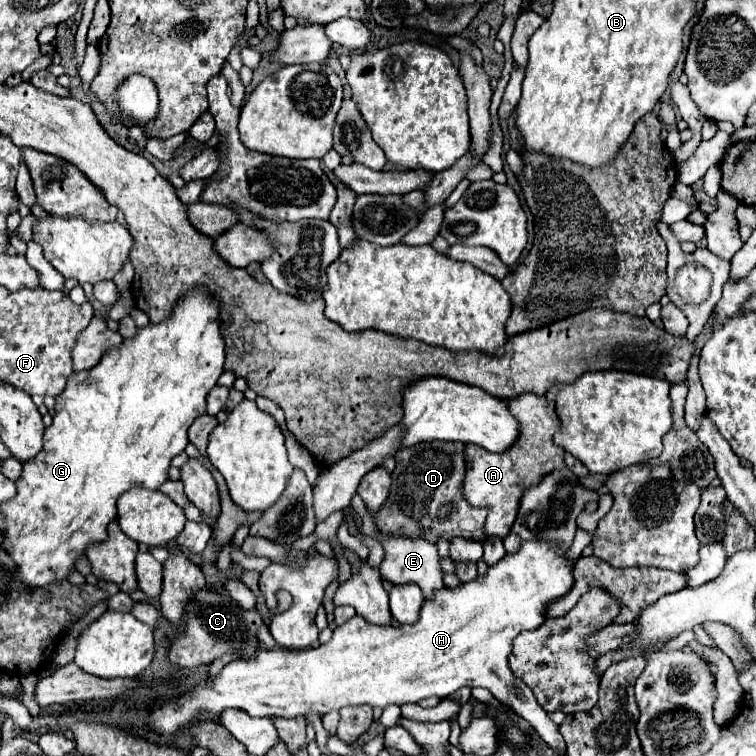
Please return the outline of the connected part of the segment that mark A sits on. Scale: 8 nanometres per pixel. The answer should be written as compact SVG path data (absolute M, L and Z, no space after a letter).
M524 393L522 397L516 397L508 401L510 411L520 421L520 437L518 441L504 451L502 455L490 453L478 445L466 445L466 479L464 479L464 495L470 505L474 507L486 507L486 533L492 537L504 539L516 519L520 499L524 491L536 483L540 483L540 477L546 477L554 469L564 469L564 449L552 441L554 433L560 429L560 419L554 411L552 401L546 397Z

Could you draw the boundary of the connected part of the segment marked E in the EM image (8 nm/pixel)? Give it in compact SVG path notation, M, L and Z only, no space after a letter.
M380 533L380 543L384 547L384 561L380 565L380 575L394 583L394 585L406 585L406 583L416 583L426 599L432 599L436 589L444 589L444 571L440 567L440 557L436 545L420 539L408 539L408 537L382 537Z

